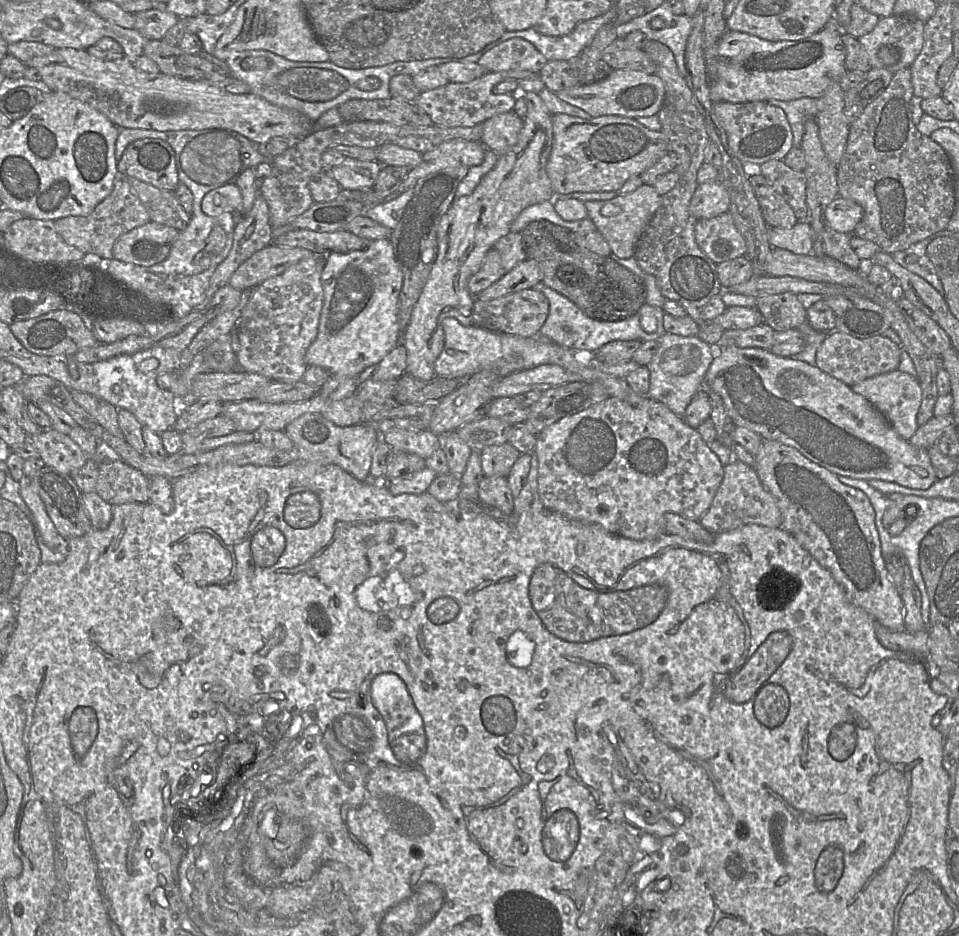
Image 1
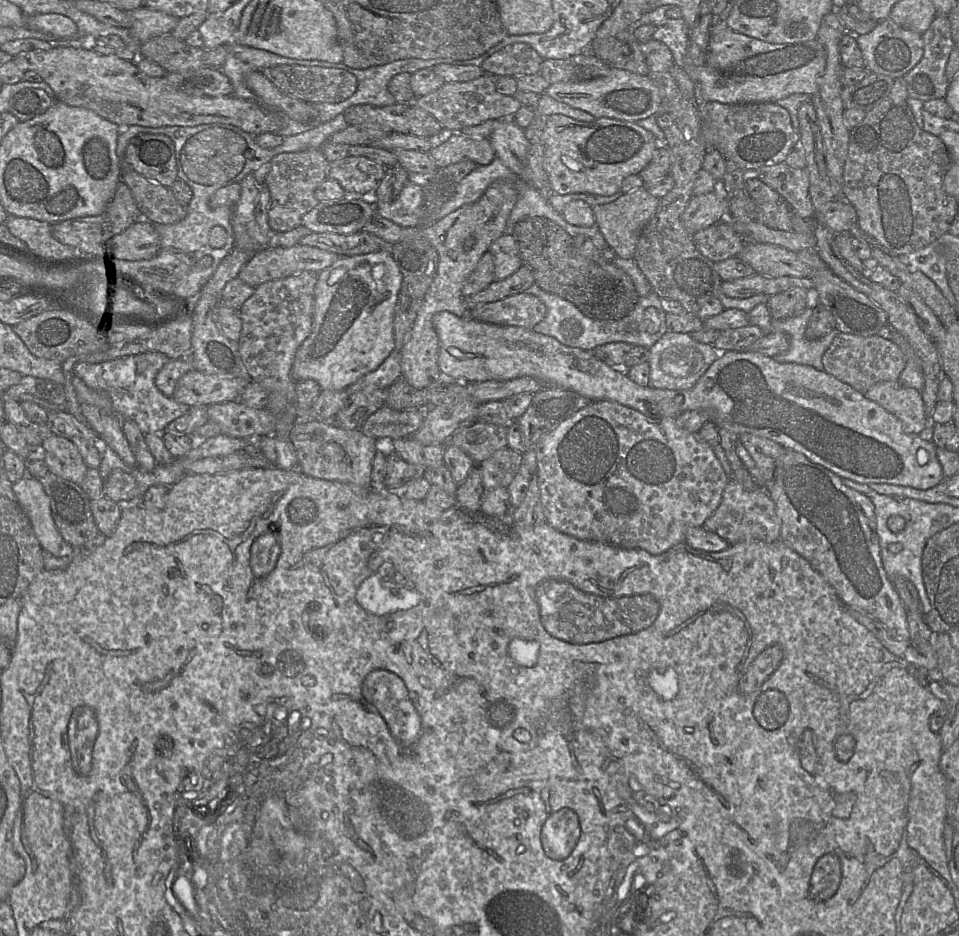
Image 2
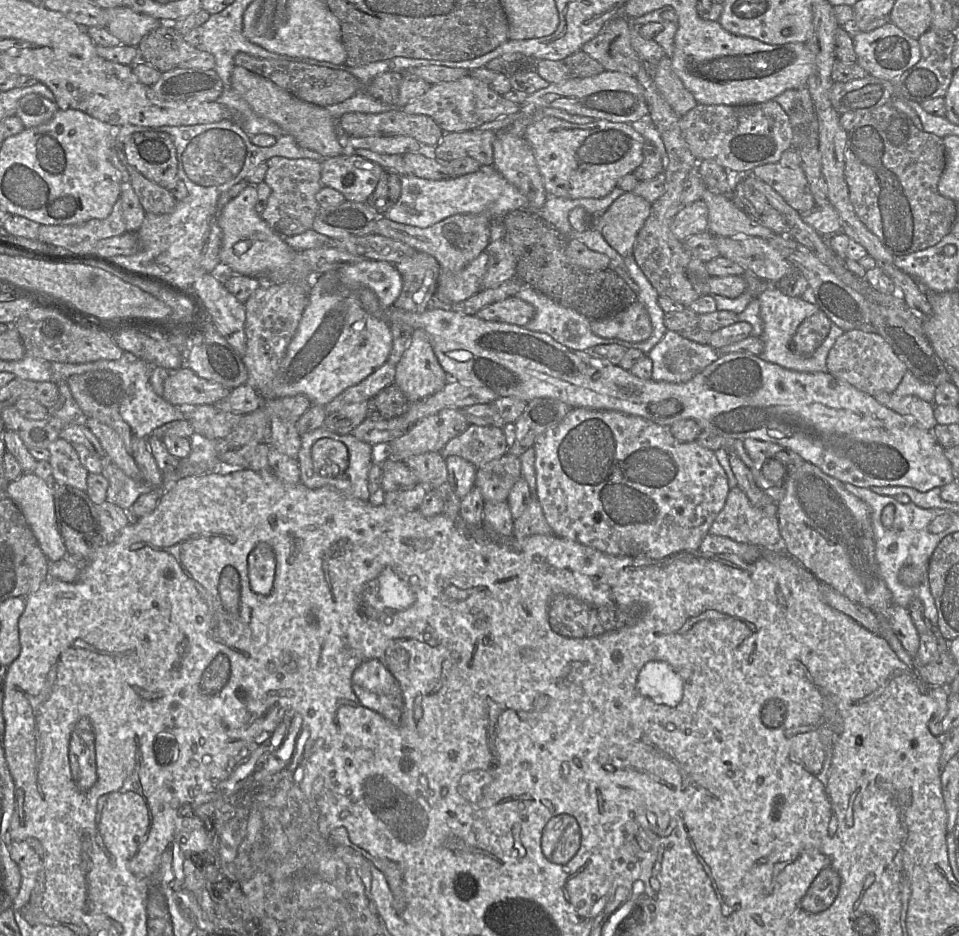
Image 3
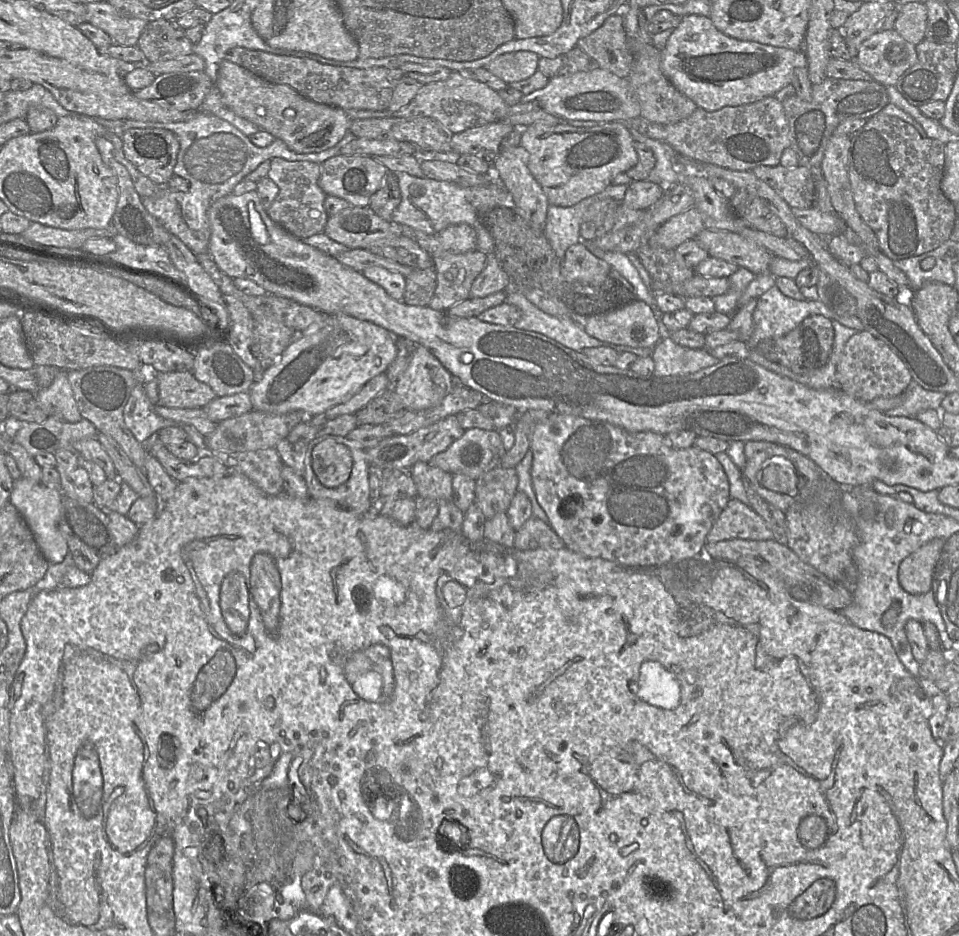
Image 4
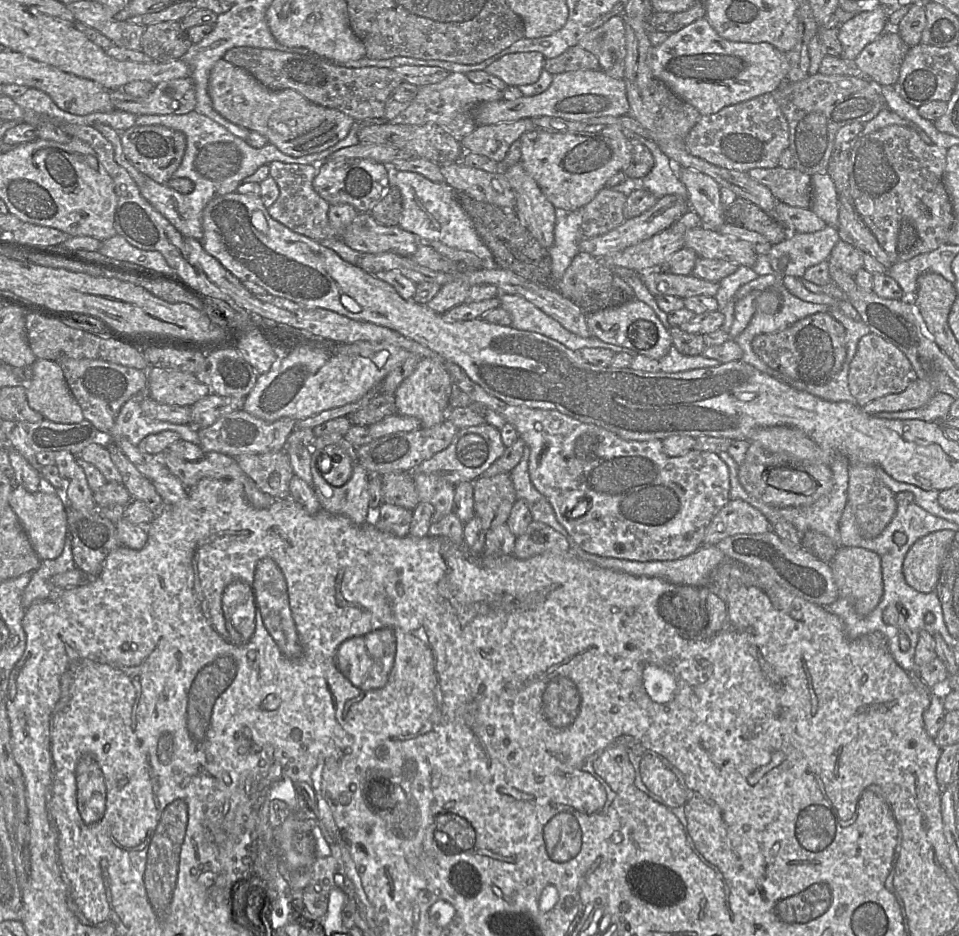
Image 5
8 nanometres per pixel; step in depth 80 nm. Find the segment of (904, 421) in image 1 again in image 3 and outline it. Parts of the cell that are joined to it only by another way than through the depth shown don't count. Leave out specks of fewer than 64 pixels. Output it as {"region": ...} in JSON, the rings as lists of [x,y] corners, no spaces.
{"region":[[[881,392],[874,398],[895,413],[913,420],[915,425],[922,430],[932,431],[938,424],[934,416],[934,404],[916,396],[901,397],[895,393]]]}

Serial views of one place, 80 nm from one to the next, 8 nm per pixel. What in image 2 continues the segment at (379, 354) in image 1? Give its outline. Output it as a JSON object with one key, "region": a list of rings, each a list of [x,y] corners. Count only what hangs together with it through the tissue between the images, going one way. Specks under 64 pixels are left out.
{"region":[[[390,251],[339,257],[318,274],[314,288],[314,312],[309,336],[297,349],[292,365],[296,382],[316,381],[321,390],[345,390],[365,374],[378,368],[394,350],[394,310],[402,274]]]}

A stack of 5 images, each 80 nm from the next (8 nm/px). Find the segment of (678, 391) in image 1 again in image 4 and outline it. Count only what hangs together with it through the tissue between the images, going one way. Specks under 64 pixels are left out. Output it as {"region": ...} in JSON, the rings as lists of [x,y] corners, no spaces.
{"region":[[[669,336],[660,339],[651,357],[654,362],[653,374],[657,377],[693,374],[719,362],[706,348],[680,346]]]}

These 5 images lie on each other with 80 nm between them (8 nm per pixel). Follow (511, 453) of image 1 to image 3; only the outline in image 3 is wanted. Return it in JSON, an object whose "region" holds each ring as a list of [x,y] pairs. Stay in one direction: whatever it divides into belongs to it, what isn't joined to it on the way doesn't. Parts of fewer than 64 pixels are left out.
{"region":[[[506,453],[477,469],[475,486],[485,502],[508,501],[511,489],[521,477],[520,458]]]}

